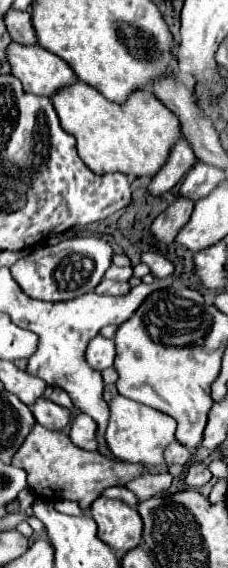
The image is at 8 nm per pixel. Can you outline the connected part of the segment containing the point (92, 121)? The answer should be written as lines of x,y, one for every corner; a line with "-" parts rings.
75,81
71,89
55,93
51,101
59,115
61,127
77,139
79,157
95,173
119,171
125,175
153,177
165,163
171,145
181,135
179,119
147,87
135,89
125,103
113,103
97,89

